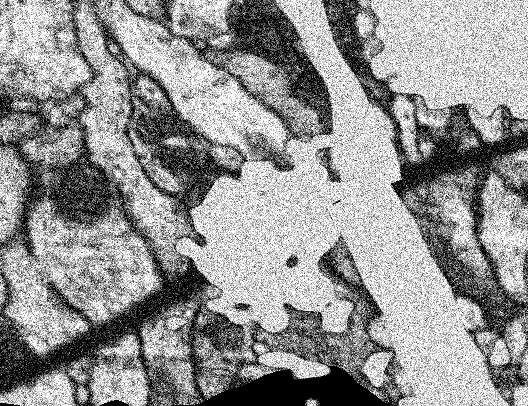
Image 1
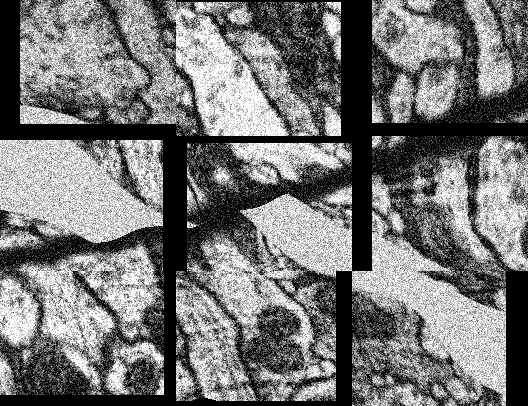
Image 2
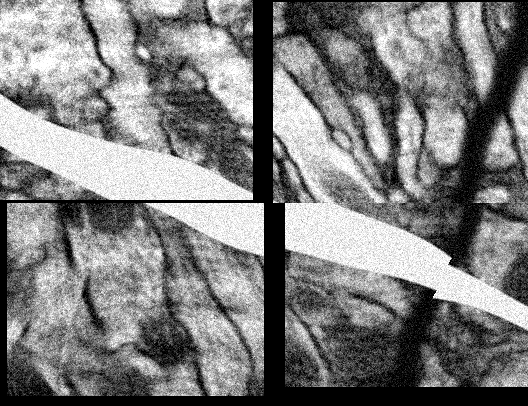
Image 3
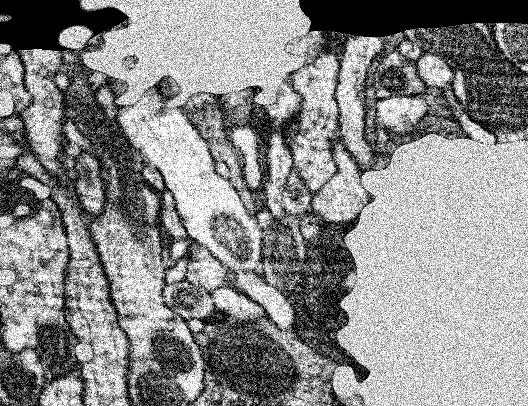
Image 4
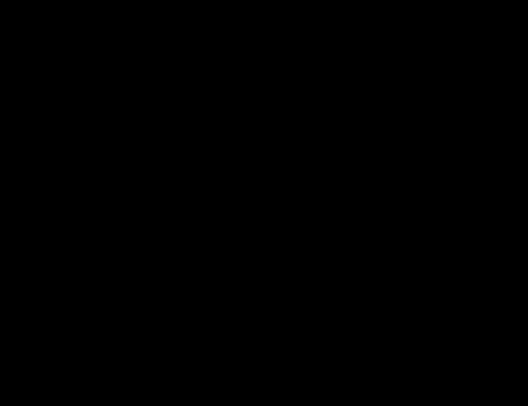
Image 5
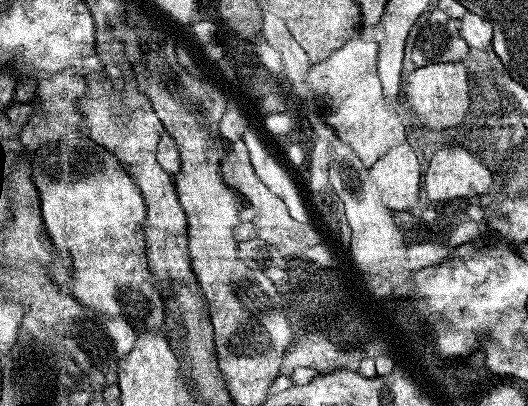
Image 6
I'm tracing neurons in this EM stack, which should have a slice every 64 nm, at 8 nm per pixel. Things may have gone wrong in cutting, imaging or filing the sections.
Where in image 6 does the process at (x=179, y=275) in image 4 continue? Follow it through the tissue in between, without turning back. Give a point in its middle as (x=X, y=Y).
(x=244, y=232)

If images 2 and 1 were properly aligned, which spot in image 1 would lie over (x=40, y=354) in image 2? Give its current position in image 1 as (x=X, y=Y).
(x=0, y=331)

